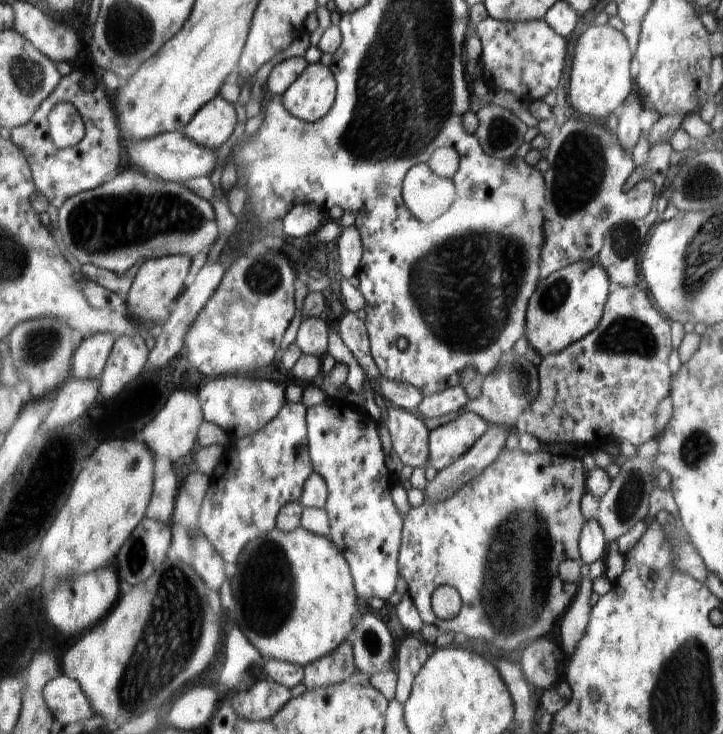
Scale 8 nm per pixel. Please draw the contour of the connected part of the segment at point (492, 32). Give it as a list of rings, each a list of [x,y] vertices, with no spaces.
[[[487,17],[475,26],[475,30],[482,43],[479,62],[492,73],[492,78],[501,90],[530,104],[542,101],[548,92],[560,84],[566,58],[566,42],[544,19],[498,21]]]

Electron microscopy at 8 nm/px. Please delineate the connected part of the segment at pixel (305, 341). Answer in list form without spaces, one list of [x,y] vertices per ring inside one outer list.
[[[302,316],[298,334],[295,335],[295,344],[303,354],[323,358],[328,354],[329,333],[329,326],[322,318]]]

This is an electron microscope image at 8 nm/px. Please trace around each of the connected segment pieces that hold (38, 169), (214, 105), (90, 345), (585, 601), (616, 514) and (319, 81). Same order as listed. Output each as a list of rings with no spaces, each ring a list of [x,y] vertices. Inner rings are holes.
[[[74,70],[64,78],[59,88],[41,105],[29,124],[12,130],[12,140],[21,145],[33,166],[33,176],[40,192],[46,194],[49,203],[57,209],[79,193],[99,188],[103,183],[111,180],[120,168],[122,156],[122,130],[115,108],[114,94],[110,93],[100,79],[95,88],[86,92],[82,87],[82,80],[88,71]],[[60,102],[74,103],[80,110],[83,123],[87,130],[84,140],[76,147],[58,149],[50,135],[50,114]]]
[[[218,96],[202,108],[185,132],[203,148],[216,152],[234,132],[234,126],[236,126],[234,106]]]
[[[98,333],[84,340],[75,354],[73,378],[79,380],[102,379],[113,354],[116,336],[111,333]]]
[[[589,580],[579,582],[582,584],[581,592],[574,600],[573,606],[562,617],[560,630],[555,636],[557,643],[565,651],[567,656],[572,654],[572,650],[581,642],[582,636],[586,636],[589,631],[589,622],[593,612],[590,604],[590,594],[593,592],[593,584]]]
[[[657,438],[654,440],[646,440],[644,444],[636,446],[636,454],[632,457],[625,456],[626,462],[620,464],[620,472],[616,478],[612,480],[612,486],[609,491],[599,500],[597,521],[600,523],[602,530],[605,534],[606,542],[614,542],[620,536],[630,532],[632,527],[645,518],[650,510],[650,493],[657,487],[655,476],[656,456],[658,456],[658,442]]]
[[[320,62],[308,67],[281,96],[284,109],[299,120],[314,123],[334,105],[336,84],[332,72]]]

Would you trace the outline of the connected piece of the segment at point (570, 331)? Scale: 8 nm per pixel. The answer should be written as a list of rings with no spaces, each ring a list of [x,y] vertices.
[[[592,260],[575,262],[540,280],[537,291],[529,300],[530,318],[525,326],[525,337],[530,349],[541,357],[548,356],[564,351],[596,330],[604,318],[611,285],[608,272]]]

